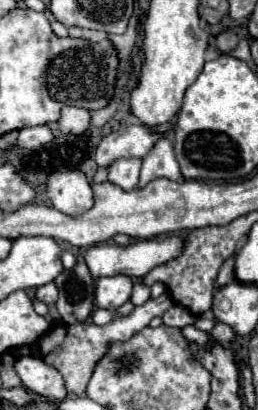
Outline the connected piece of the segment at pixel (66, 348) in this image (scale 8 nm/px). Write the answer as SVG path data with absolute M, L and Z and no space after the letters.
M165 292L159 298L151 298L143 306L137 306L129 316L113 320L105 326L95 326L93 322L83 322L83 324L63 326L63 334L61 334L61 326L57 326L41 336L41 340L39 340L41 356L47 364L55 366L63 374L67 390L71 390L75 394L83 394L85 386L89 382L89 374L93 374L93 366L97 364L97 358L101 358L101 354L105 354L105 346L115 340L131 338L135 332L143 330L151 322L153 316L161 316L171 304L173 304L171 292Z

